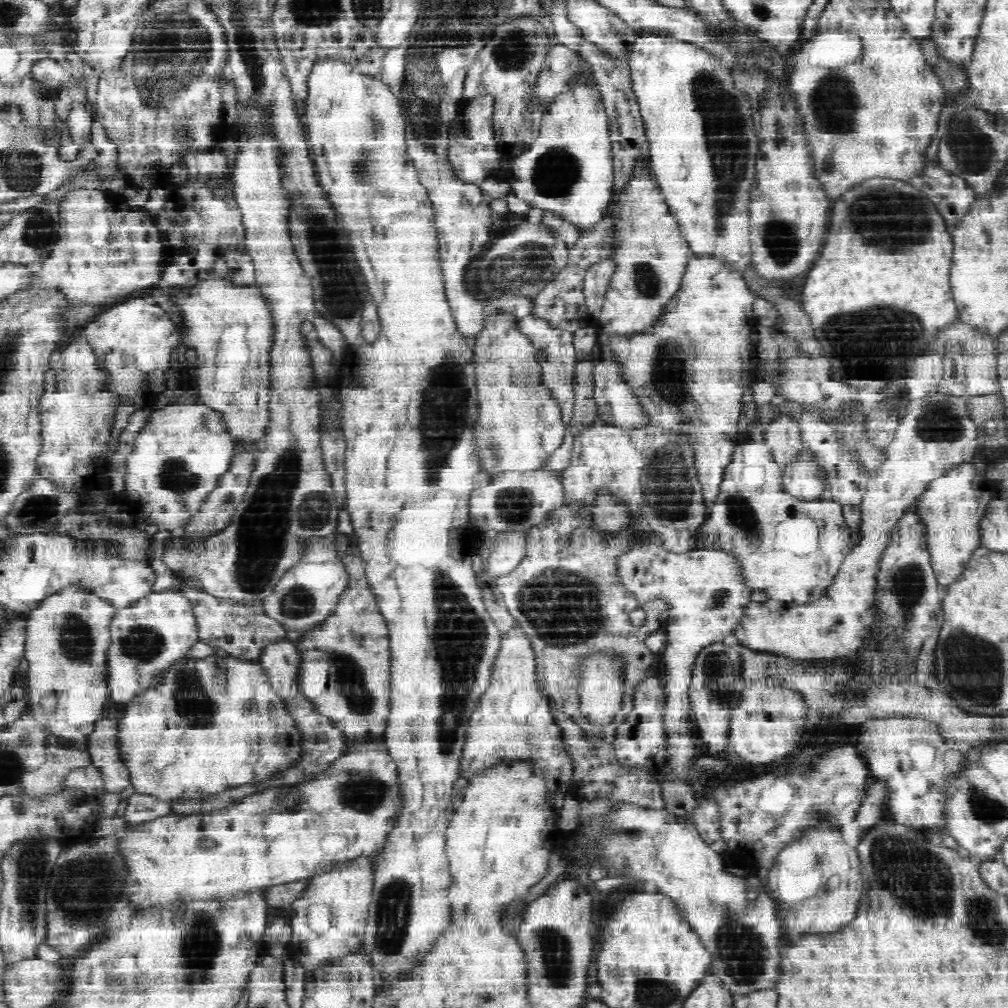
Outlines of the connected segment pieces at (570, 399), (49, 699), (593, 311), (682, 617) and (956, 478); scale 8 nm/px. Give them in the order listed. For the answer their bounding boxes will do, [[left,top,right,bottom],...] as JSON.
[[511,317,576,423],[23,588,115,751],[583,259,618,322],[618,538,752,734],[917,462,990,589]]

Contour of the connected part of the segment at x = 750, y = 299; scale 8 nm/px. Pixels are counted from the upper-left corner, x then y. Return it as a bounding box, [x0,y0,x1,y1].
[607,256,758,514]

